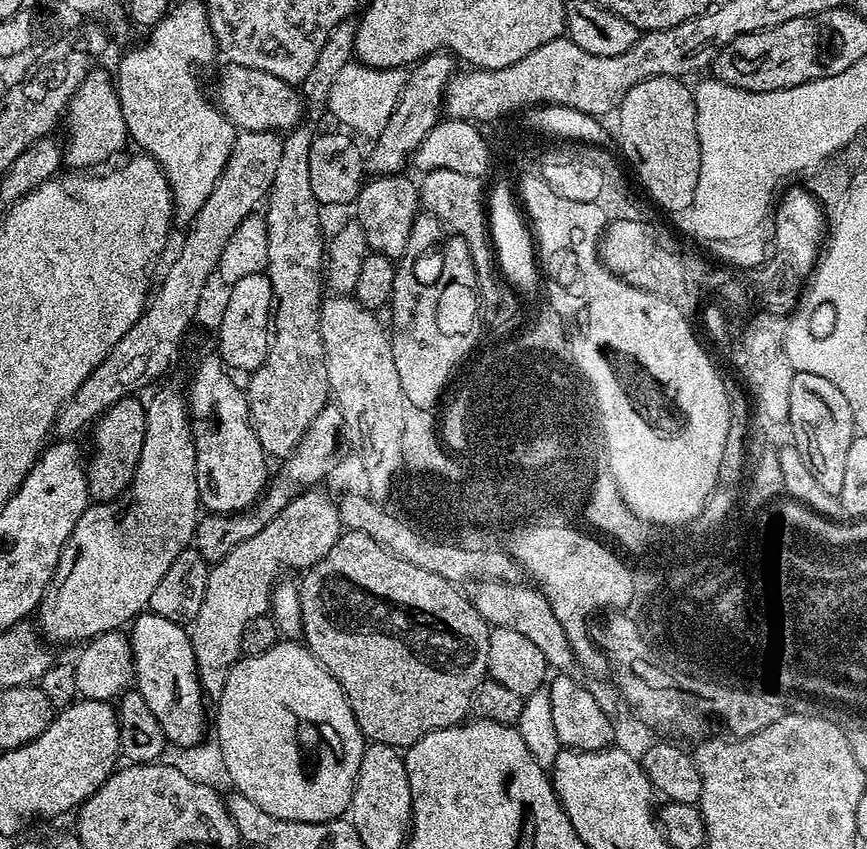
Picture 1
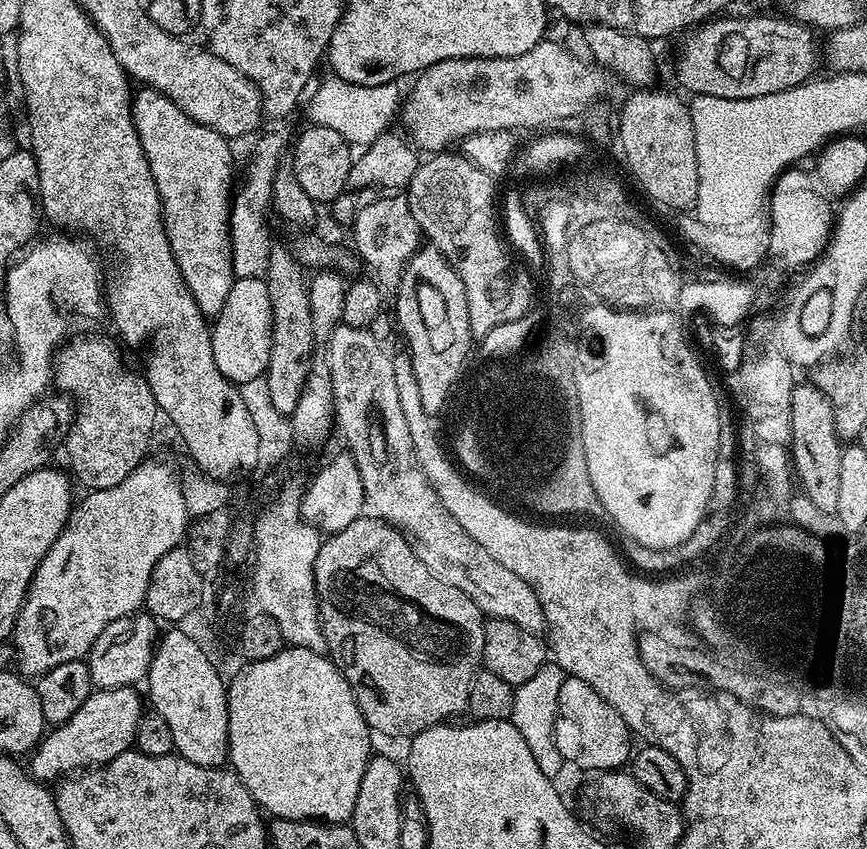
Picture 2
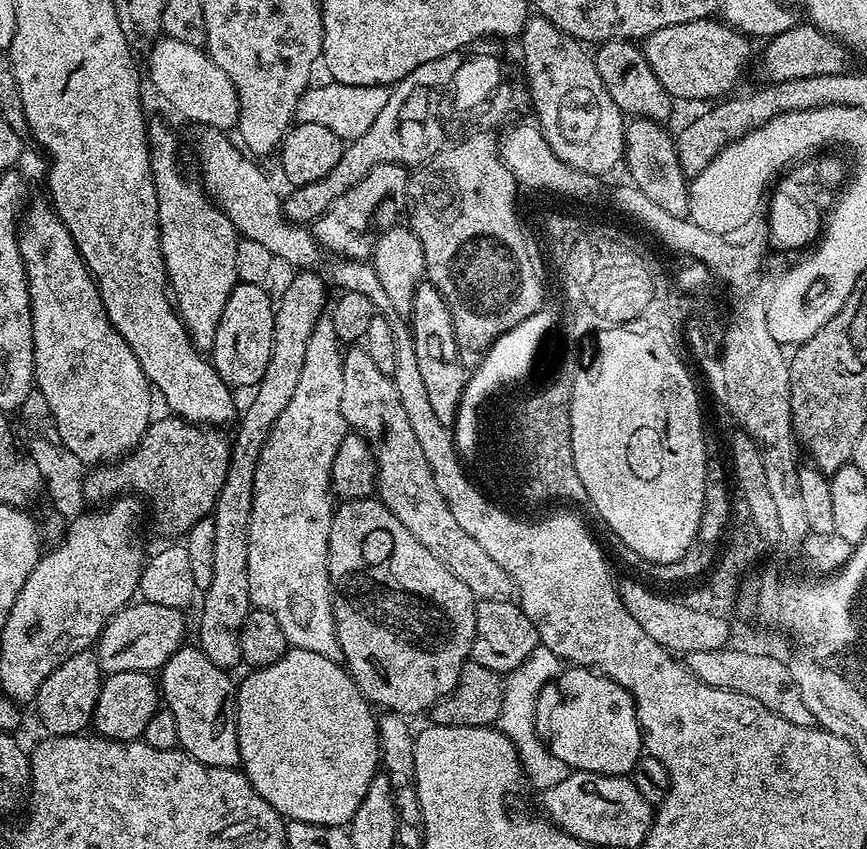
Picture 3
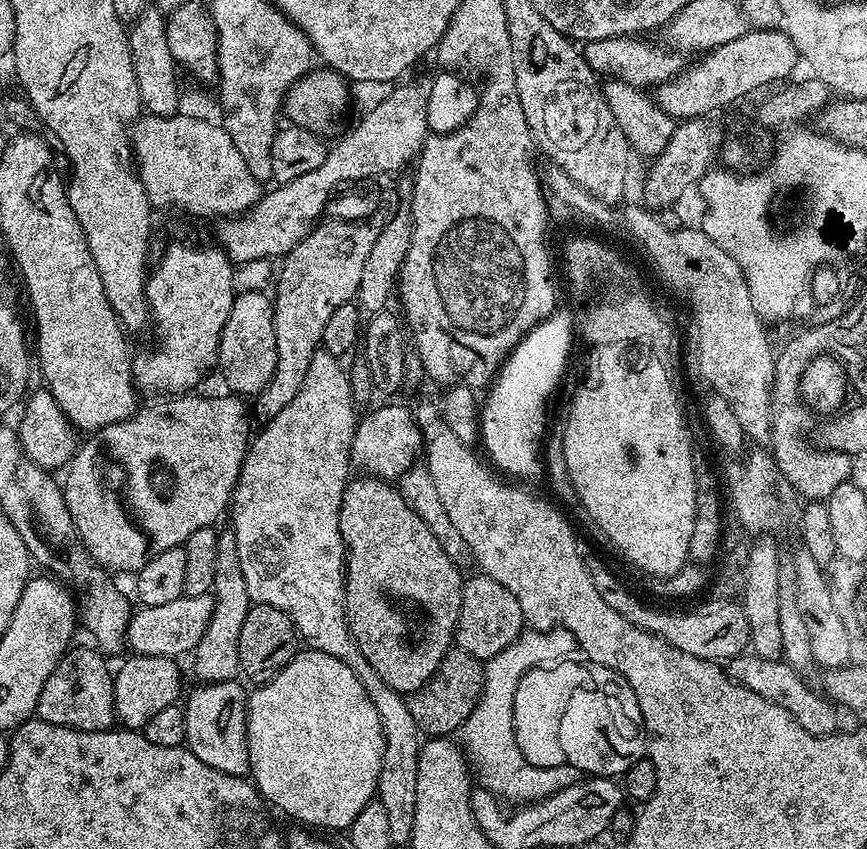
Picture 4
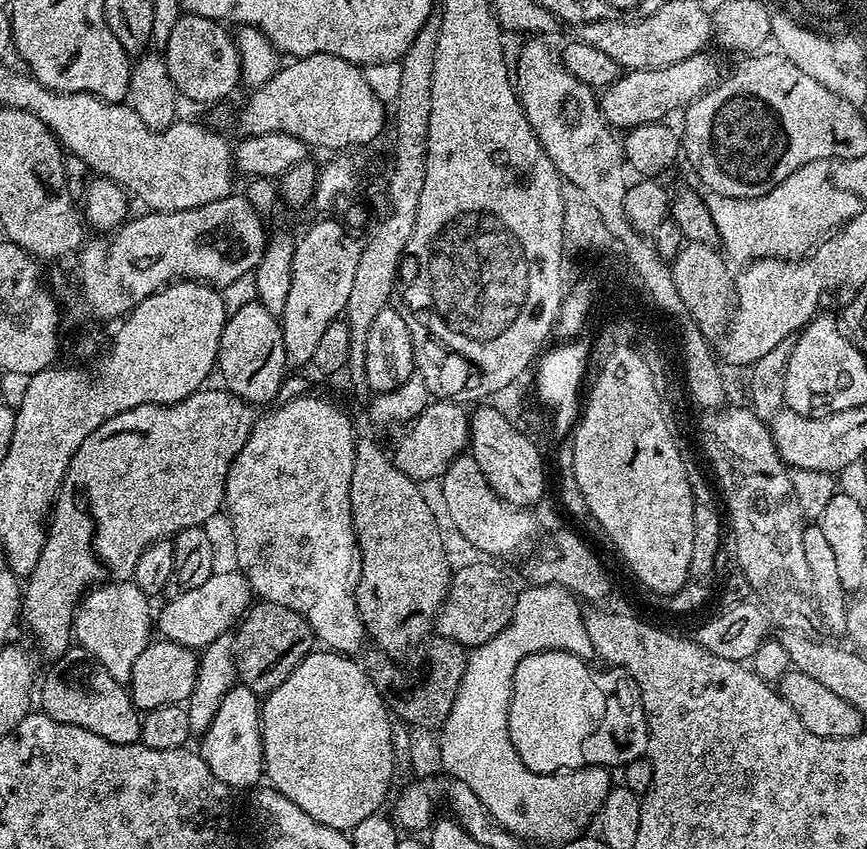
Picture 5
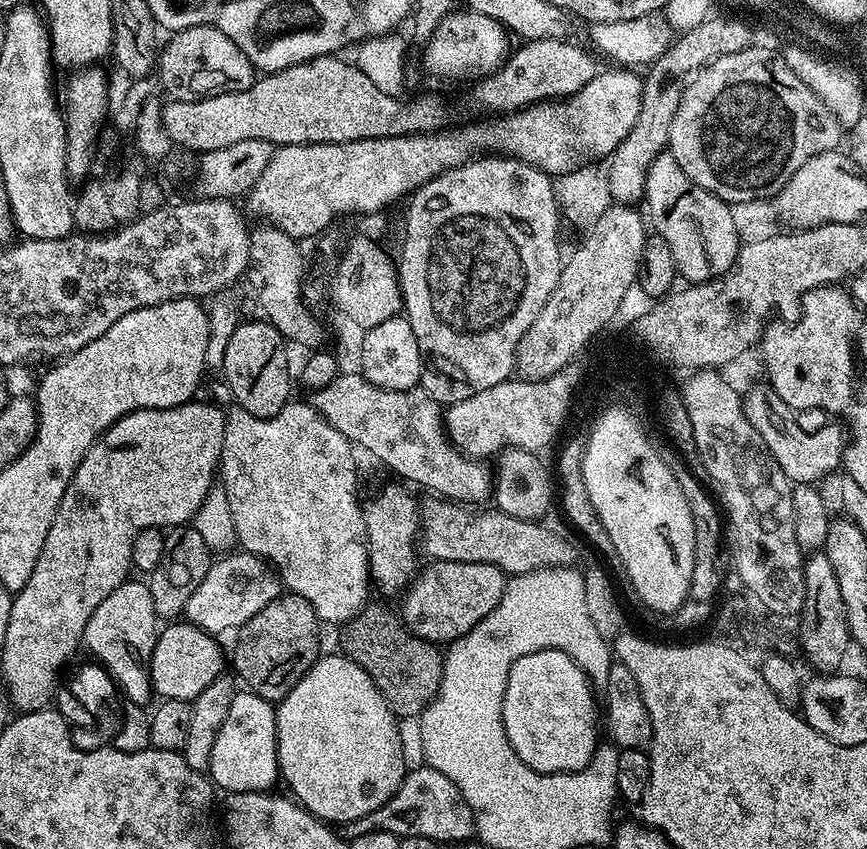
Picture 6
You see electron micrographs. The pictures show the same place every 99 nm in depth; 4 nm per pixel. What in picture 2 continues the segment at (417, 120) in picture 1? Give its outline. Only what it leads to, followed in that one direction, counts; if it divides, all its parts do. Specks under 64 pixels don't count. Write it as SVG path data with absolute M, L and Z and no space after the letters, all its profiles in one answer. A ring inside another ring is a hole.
M396 130L383 132L374 143L367 145L361 152L364 153L361 156L359 153L353 159L352 169L346 178L343 194L330 205L330 211L344 223L344 226L351 225L355 220L356 213L360 211L369 194L375 193L377 190L407 189L408 183L412 181L422 163L421 157L416 157L417 149L410 143L409 137L404 134L399 136ZM375 188L380 189L375 190ZM367 192L372 193L367 194Z

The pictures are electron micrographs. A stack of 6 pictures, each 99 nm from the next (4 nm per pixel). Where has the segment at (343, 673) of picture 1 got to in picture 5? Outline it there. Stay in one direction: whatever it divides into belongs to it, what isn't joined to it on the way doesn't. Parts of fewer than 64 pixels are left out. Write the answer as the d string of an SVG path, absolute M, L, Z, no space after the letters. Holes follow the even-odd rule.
M361 435L357 439L354 470L350 474L352 529L356 532L358 549L358 579L354 584L356 615L364 623L365 633L376 643L373 645L393 658L399 657L399 652L406 651L427 628L430 628L429 621L427 624L424 620L408 619L419 612L431 617L443 603L450 579L444 540L440 537L436 516L420 488L423 487L405 472L398 470L393 457L389 453L387 456L370 437Z

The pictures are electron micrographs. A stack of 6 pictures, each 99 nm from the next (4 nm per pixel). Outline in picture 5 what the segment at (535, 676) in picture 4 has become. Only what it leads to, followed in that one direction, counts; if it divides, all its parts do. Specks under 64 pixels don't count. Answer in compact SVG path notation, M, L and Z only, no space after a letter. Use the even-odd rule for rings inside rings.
M535 652L526 658L522 658L522 662L514 670L514 674L512 675L512 697L510 698L510 706L508 707L508 737L511 738L512 745L518 750L518 758L522 758L525 766L532 769L533 772L563 774L584 764L582 746L594 727L594 712L592 716L592 708L588 705L588 695L592 692L592 672L584 664L587 663L581 657L574 655L573 652Z

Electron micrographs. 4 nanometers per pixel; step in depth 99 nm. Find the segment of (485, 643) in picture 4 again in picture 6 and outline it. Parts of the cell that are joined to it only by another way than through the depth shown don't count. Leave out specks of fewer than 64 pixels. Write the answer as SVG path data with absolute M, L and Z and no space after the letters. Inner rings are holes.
M437 560L429 565L429 568L421 567L419 569L418 575L403 593L404 601L400 604L398 616L404 627L418 638L429 640L430 643L437 646L444 646L457 640L459 636L465 636L470 630L474 630L474 626L478 626L478 622L482 622L495 610L504 593L506 574L495 564L483 564L482 562L467 564L453 560Z

